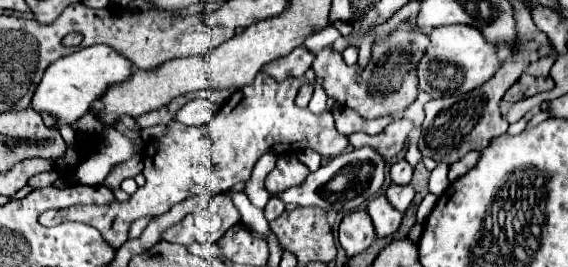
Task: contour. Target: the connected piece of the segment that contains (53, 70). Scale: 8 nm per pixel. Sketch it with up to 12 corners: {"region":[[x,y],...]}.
{"region":[[108,45],[54,61],[32,97],[56,119],[74,148],[70,125],[132,63]]}

